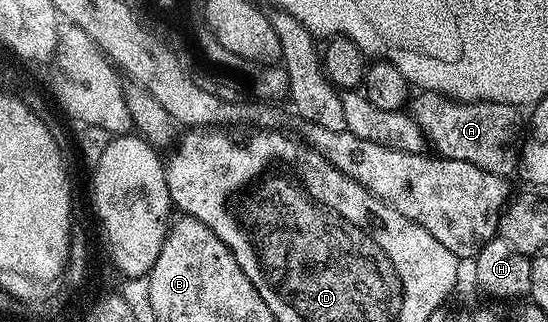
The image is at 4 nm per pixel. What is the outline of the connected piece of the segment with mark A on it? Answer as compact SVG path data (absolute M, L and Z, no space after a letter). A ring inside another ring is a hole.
M421 91L413 97L408 110L441 157L464 160L500 177L511 177L517 171L524 134L517 107L501 102L462 102L445 94Z

